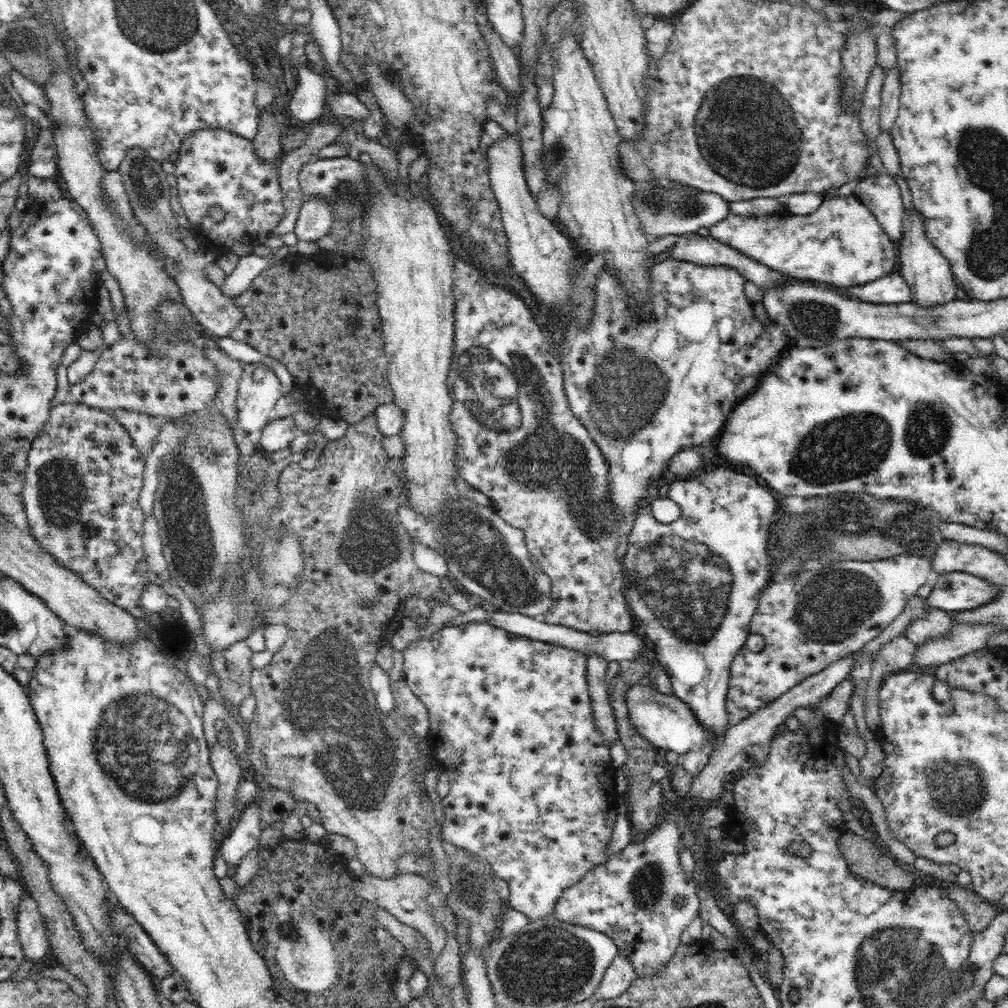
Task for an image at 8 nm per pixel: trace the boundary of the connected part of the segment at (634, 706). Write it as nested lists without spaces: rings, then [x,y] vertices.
[[[652,677],[633,683],[625,692],[625,700],[629,710],[629,719],[641,737],[649,745],[658,749],[674,751],[684,757],[692,749],[704,750],[710,746],[710,739],[705,730],[697,722],[689,706],[675,694],[660,693]]]

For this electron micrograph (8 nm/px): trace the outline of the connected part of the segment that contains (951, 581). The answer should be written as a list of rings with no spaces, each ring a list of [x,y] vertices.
[[[951,572],[939,575],[926,603],[946,612],[972,610],[984,606],[998,594],[998,588],[973,574]]]

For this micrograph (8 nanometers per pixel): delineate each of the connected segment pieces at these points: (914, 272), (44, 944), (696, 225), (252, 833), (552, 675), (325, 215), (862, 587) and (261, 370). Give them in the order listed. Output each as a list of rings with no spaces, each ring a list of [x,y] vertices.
[[[905,210],[901,222],[902,235],[897,242],[900,251],[901,276],[912,289],[912,300],[910,302],[931,307],[943,305],[956,299],[956,290],[959,288],[958,280],[952,273],[951,263],[947,260],[943,251],[932,245],[931,239],[927,237],[927,229],[924,226],[923,214],[919,210]]]
[[[24,892],[23,901],[19,905],[18,925],[25,959],[38,964],[47,956],[46,950],[50,948],[43,916],[28,892]]]
[[[652,181],[652,184],[646,184],[646,188],[642,188],[642,192],[636,190],[635,193],[644,194],[634,195],[632,207],[641,226],[641,232],[648,239],[660,238],[665,234],[681,235],[696,232],[702,226],[711,227],[718,224],[731,212],[729,203],[718,194],[692,188],[690,185]]]
[[[257,799],[239,812],[230,834],[222,840],[222,857],[226,863],[238,866],[240,860],[258,847],[260,842],[260,803]]]
[[[478,622],[445,626],[436,634],[432,634],[432,638],[422,638],[412,642],[403,651],[403,655],[403,678],[412,693],[426,705],[429,712],[429,732],[426,736],[426,741],[429,743],[429,758],[435,762],[436,770],[445,772],[449,778],[449,792],[441,800],[443,813],[446,816],[439,827],[442,840],[488,858],[497,876],[509,884],[510,908],[523,912],[530,921],[554,917],[552,910],[561,896],[561,891],[575,883],[588,870],[592,870],[593,866],[607,861],[606,850],[619,814],[616,811],[621,798],[616,792],[617,768],[613,766],[611,760],[611,748],[606,747],[605,740],[600,736],[593,721],[588,681],[586,681],[587,656],[572,647],[536,641]]]
[[[305,196],[302,213],[294,230],[298,240],[316,242],[328,234],[335,219],[334,212],[331,202],[315,196]]]
[[[898,555],[870,562],[832,562],[818,570],[812,568],[808,575],[798,574],[796,578],[787,578],[784,582],[770,583],[760,597],[750,626],[751,634],[762,635],[766,645],[758,653],[752,653],[744,646],[734,658],[725,698],[728,714],[732,714],[738,722],[746,721],[806,678],[828,669],[836,661],[858,653],[868,642],[874,641],[882,630],[903,614],[908,601],[917,596],[920,586],[929,575],[930,562],[930,558],[912,555]]]
[[[262,362],[246,364],[239,378],[239,389],[236,394],[236,407],[238,407],[238,427],[246,430],[250,441],[254,443],[256,450],[261,449],[261,434],[264,427],[272,420],[275,404],[282,396],[282,384],[276,372]]]

